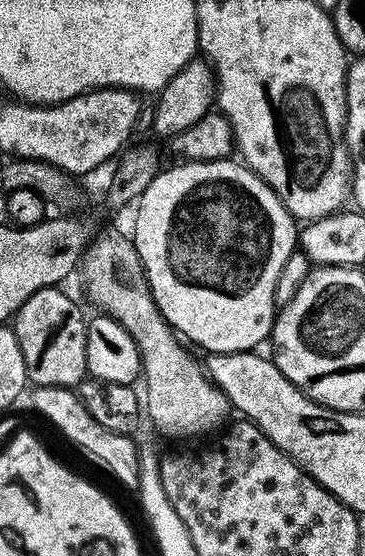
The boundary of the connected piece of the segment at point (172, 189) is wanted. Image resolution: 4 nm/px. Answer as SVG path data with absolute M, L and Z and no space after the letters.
M227 158L166 166L141 194L131 234L153 300L163 317L194 348L202 347L202 352L214 355L253 351L270 338L279 273L299 243L298 224L283 201L244 162L233 162Z

